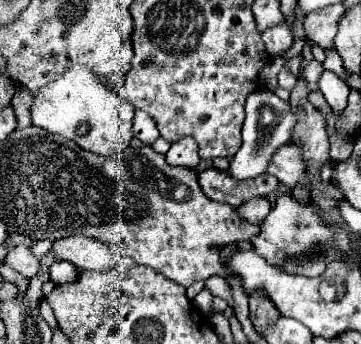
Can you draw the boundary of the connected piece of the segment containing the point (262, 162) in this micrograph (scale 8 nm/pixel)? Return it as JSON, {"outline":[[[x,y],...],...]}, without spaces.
{"outline":[[[265,89],[253,91],[253,95],[249,95],[249,99],[245,101],[245,123],[243,123],[243,149],[251,149],[251,163],[231,163],[229,173],[237,179],[249,179],[259,173],[265,173],[273,151],[279,145],[289,143],[289,135],[295,125],[295,119],[297,117],[293,115],[287,101],[279,99],[275,93]]]}

